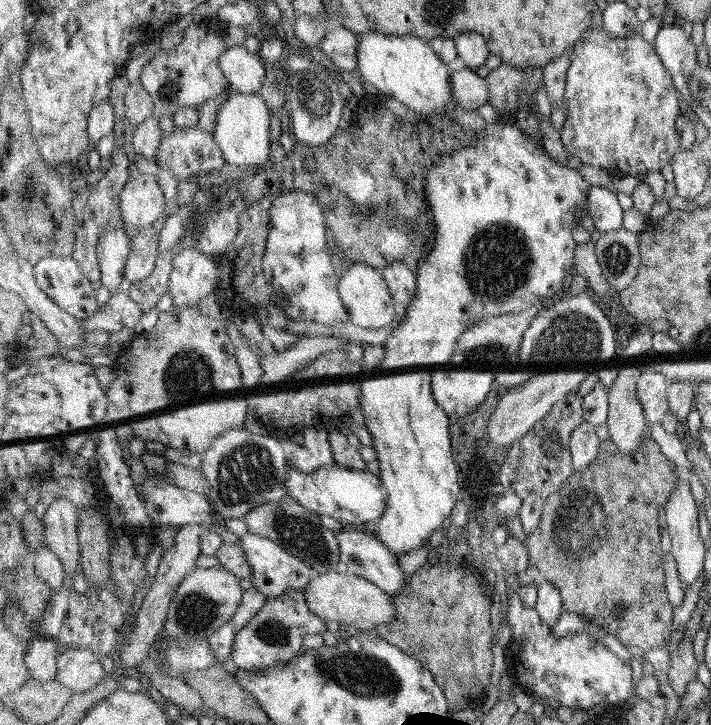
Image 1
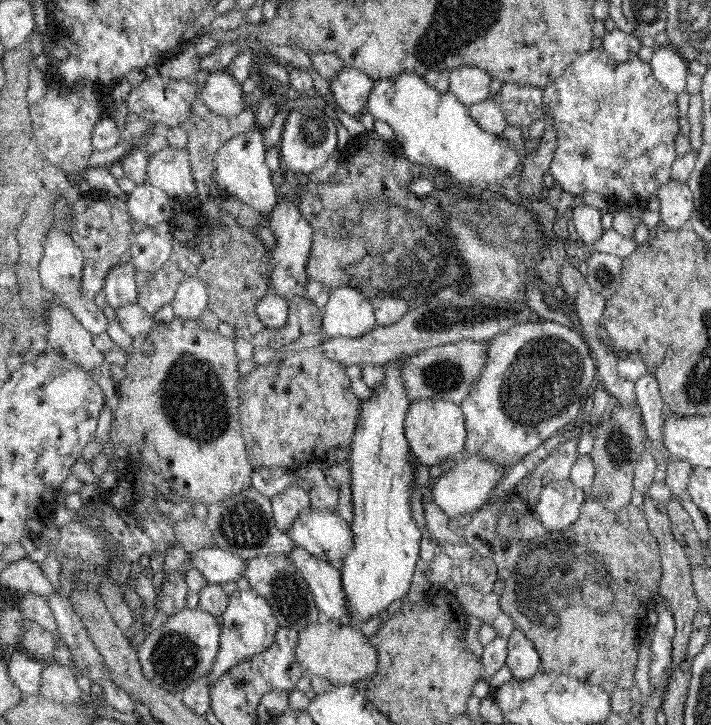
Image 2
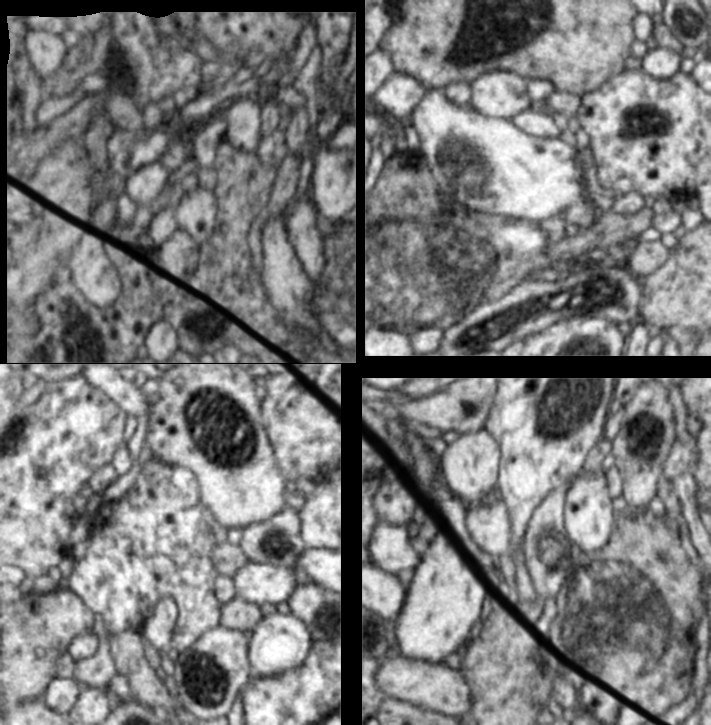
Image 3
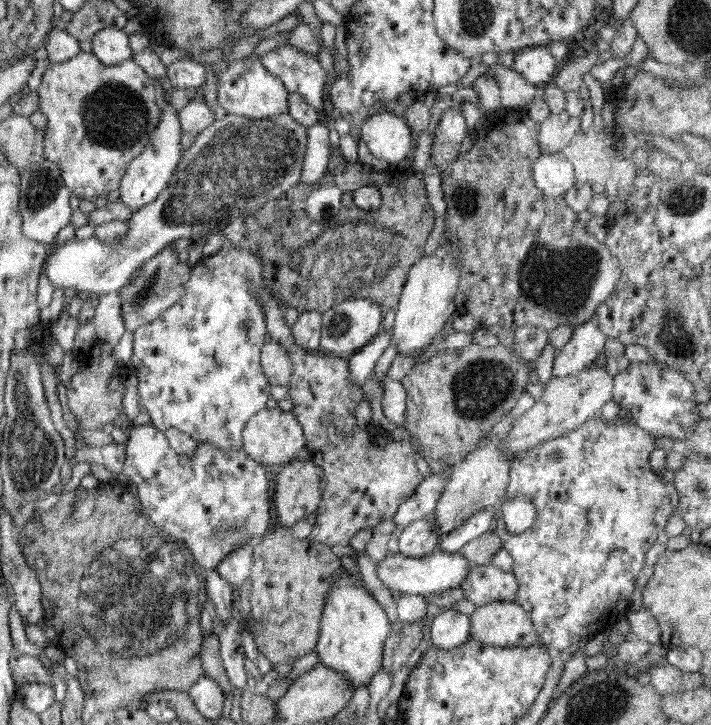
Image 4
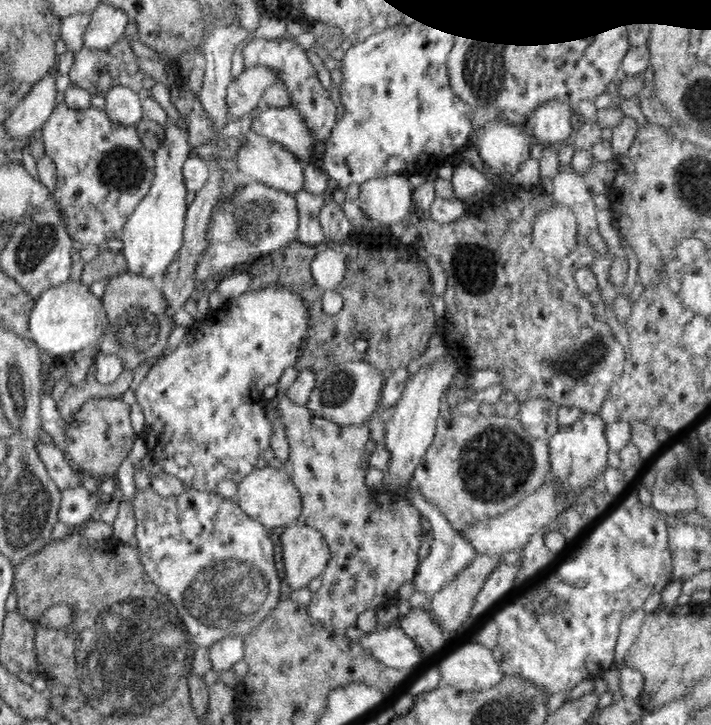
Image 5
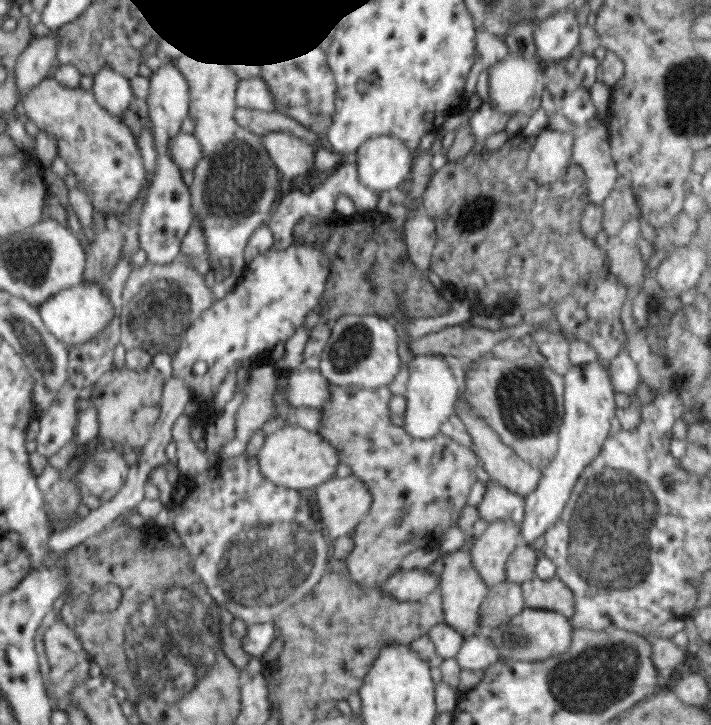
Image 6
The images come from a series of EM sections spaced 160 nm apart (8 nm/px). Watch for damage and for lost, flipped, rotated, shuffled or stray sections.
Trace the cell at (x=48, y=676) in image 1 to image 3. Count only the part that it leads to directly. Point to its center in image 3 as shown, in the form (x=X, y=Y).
(x=63, y=693)

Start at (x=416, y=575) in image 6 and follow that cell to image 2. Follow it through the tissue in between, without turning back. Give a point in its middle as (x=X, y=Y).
(x=220, y=567)

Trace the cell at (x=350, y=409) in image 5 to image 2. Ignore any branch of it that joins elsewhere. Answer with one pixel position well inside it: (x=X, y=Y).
(x=349, y=314)

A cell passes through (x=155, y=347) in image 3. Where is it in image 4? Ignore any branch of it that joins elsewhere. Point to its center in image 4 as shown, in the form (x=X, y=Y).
(x=585, y=344)

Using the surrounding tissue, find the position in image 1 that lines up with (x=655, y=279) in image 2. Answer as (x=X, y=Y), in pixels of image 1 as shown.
(x=667, y=254)

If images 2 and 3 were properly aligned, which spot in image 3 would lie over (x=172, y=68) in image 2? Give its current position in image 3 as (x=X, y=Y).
(x=210, y=106)

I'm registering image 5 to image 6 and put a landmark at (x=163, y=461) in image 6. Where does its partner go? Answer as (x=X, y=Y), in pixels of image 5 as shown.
(x=133, y=482)

